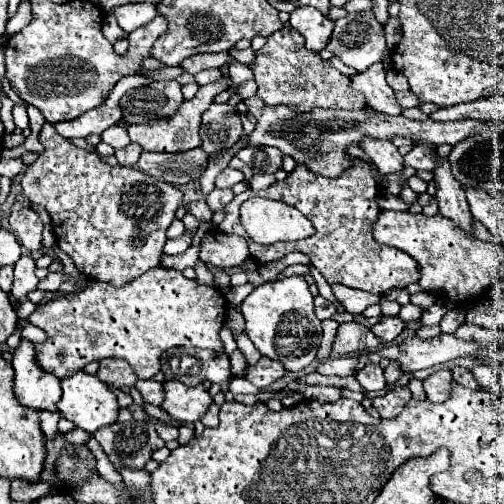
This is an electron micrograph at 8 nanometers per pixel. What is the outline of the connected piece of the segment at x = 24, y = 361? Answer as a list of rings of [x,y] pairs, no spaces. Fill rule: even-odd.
[[[22,340],[16,348],[12,360],[16,380],[14,380],[14,394],[16,400],[34,410],[48,410],[58,412],[56,404],[62,398],[60,380],[50,376],[50,372],[42,372],[38,364],[34,364],[34,344]]]

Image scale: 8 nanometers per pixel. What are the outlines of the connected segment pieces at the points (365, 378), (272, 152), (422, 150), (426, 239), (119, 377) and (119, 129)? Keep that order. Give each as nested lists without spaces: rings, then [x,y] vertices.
[[[370,364],[364,370],[356,372],[356,380],[360,382],[360,386],[366,392],[378,392],[378,390],[382,390],[386,386],[384,372],[382,372],[382,368],[378,364]]]
[[[244,148],[236,154],[256,174],[274,174],[282,168],[282,152],[276,148]]]
[[[416,144],[406,156],[404,156],[404,166],[412,166],[416,170],[428,170],[428,172],[434,172],[432,168],[436,166],[436,160],[434,160],[434,154],[432,154],[432,148],[436,146],[428,146],[428,144]]]
[[[382,210],[378,220],[374,222],[374,240],[384,246],[394,246],[406,254],[410,254],[420,264],[420,286],[430,290],[446,292],[446,296],[454,302],[464,302],[470,296],[478,296],[486,282],[482,280],[482,266],[468,264],[470,256],[462,256],[462,248],[498,248],[490,242],[470,240],[456,232],[454,224],[442,216],[424,216],[424,214],[410,214],[410,212],[392,212]]]
[[[104,358],[100,362],[100,368],[96,372],[96,376],[114,386],[114,388],[124,388],[124,386],[132,386],[138,378],[134,374],[134,370],[130,368],[130,364],[126,360],[120,360],[120,358]]]
[[[110,126],[108,130],[102,132],[102,142],[110,144],[112,148],[124,148],[130,144],[130,138],[128,138],[128,132],[124,126]]]

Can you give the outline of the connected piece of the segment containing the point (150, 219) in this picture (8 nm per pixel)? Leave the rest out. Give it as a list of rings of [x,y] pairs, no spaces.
[[[48,122],[40,132],[40,142],[44,146],[44,152],[38,154],[38,158],[24,170],[22,190],[30,202],[46,208],[52,218],[56,244],[72,258],[80,274],[90,280],[124,286],[136,280],[142,272],[156,268],[164,254],[166,228],[174,220],[176,208],[182,206],[182,192],[162,180],[146,176],[142,170],[104,164],[98,154],[76,148],[64,140]]]

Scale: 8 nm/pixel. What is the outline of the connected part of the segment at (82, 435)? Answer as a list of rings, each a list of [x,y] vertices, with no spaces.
[[[75,428],[73,431],[64,434],[65,439],[73,444],[84,445],[91,435],[80,428]]]

